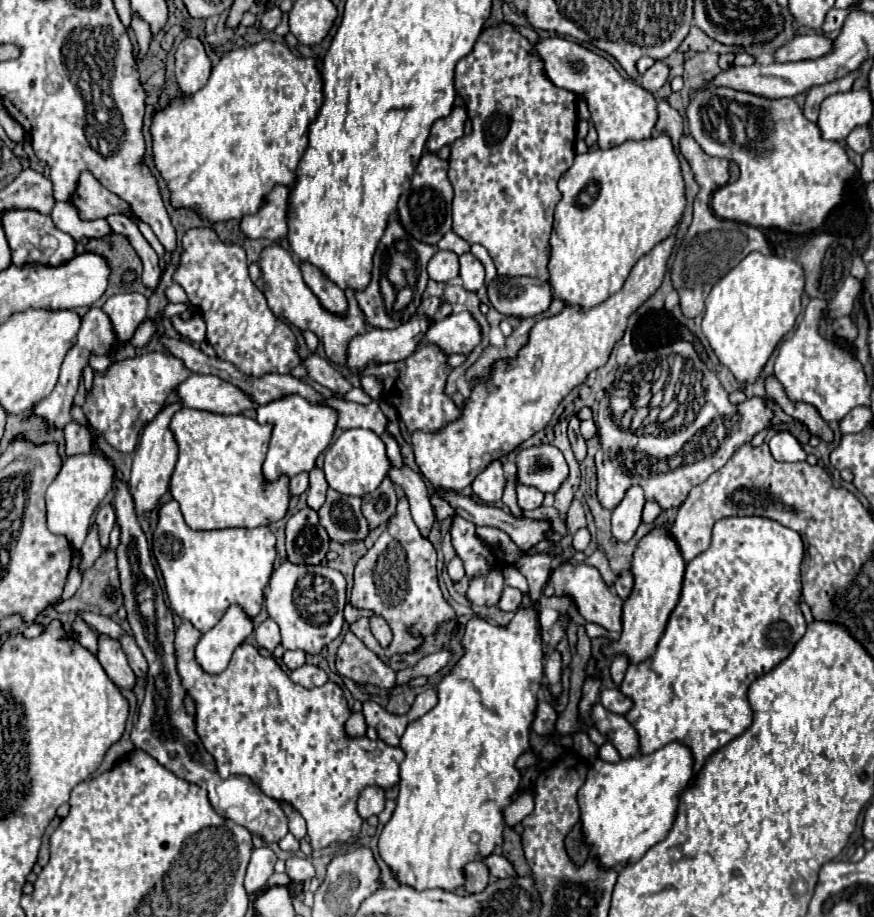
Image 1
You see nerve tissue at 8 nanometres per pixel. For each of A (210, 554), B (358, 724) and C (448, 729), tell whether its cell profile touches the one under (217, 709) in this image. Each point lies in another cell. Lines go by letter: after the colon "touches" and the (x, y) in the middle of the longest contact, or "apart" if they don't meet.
A: touches (193, 625)
B: touches (347, 732)
C: touches (401, 762)

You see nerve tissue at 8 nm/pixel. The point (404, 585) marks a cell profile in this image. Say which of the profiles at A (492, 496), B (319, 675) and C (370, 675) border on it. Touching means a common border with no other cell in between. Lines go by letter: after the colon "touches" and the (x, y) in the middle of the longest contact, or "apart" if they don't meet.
A: apart
B: apart
C: touches (368, 648)

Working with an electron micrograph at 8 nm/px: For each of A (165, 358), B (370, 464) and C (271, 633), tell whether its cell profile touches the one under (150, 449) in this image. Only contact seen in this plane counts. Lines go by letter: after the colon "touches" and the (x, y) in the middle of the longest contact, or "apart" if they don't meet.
A: touches (144, 428)
B: apart
C: apart

